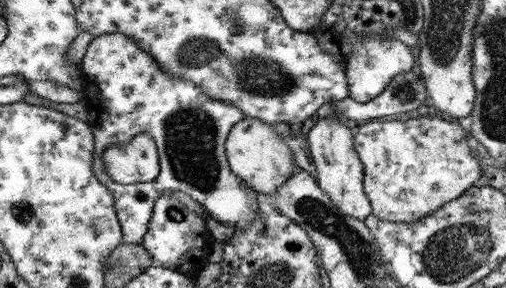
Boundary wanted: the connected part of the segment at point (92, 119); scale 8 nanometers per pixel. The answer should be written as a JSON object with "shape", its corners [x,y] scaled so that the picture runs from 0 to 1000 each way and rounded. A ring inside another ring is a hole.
{"shape":[[[225,111],[217,122],[200,122],[194,125],[176,163],[176,174],[170,188],[170,205],[164,219],[164,267],[162,278],[168,281],[168,302],[164,313],[168,358],[172,361],[174,389],[174,427],[180,431],[180,444],[186,448],[190,517],[188,517],[188,597],[192,611],[204,628],[204,639],[209,639],[225,677],[225,719],[231,726],[233,764],[239,771],[241,785],[241,819],[243,844],[275,844],[279,847],[285,819],[294,802],[296,764],[304,743],[304,708],[310,701],[312,688],[332,663],[360,660],[366,674],[372,674],[377,688],[383,688],[397,715],[407,729],[407,753],[425,760],[429,771],[449,774],[455,788],[460,788],[466,802],[476,802],[498,788],[502,764],[510,757],[510,743],[516,733],[514,705],[516,694],[510,688],[510,670],[494,649],[478,618],[464,611],[455,590],[451,552],[447,549],[447,493],[457,444],[476,424],[484,410],[486,396],[478,389],[464,365],[449,361],[441,347],[421,347],[405,323],[399,319],[399,306],[385,292],[381,281],[366,281],[362,274],[346,271],[338,253],[332,253],[328,243],[320,240],[320,229],[292,184],[287,170],[281,167],[281,156],[273,142],[263,139],[257,125],[245,122],[241,111]],[[275,465],[291,465],[298,472],[302,490],[308,497],[314,542],[314,580],[316,604],[294,632],[267,635],[267,639],[235,639],[233,628],[227,628],[219,611],[209,597],[209,531],[215,517],[229,514],[235,503],[251,500],[255,490],[265,483],[267,472]]]}

